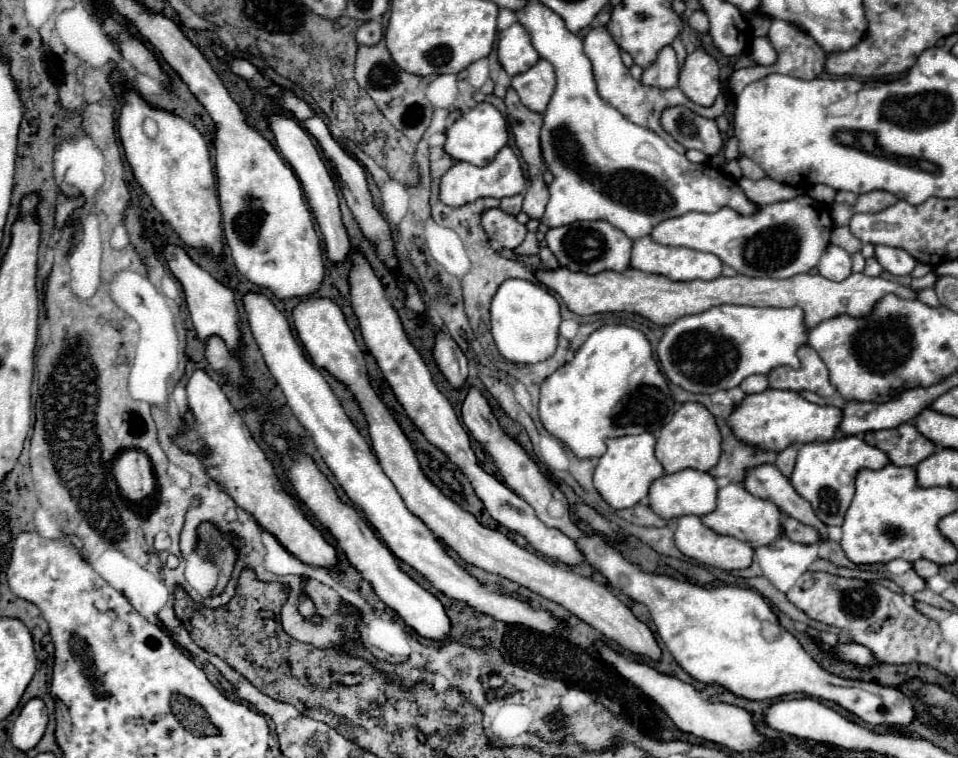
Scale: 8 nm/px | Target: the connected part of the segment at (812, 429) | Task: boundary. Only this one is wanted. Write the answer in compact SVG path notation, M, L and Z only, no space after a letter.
M765 390L759 394L745 396L745 400L735 408L733 418L733 430L737 430L737 438L745 438L745 442L753 442L753 446L765 446L765 450L785 450L785 446L797 442L797 444L809 444L809 442L819 442L819 440L833 440L839 432L839 424L843 420L841 408L835 406L819 406L813 402L807 402L793 390Z

